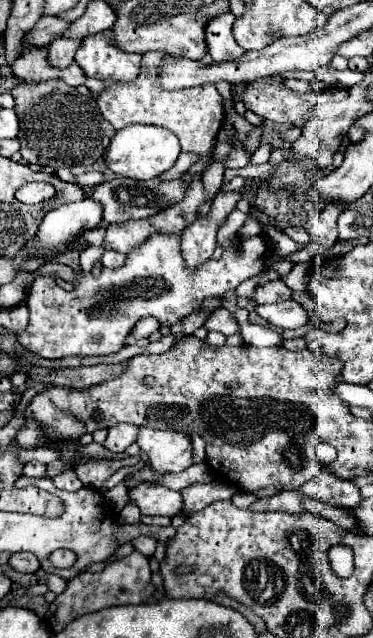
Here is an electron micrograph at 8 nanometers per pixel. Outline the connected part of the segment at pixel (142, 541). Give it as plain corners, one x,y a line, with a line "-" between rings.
141,535
141,537
135,537
135,539
131,541
131,545
133,545
133,547
135,547
139,553
143,553
143,555
151,557
151,555
155,553
155,545
157,545
157,541
155,541
153,537

